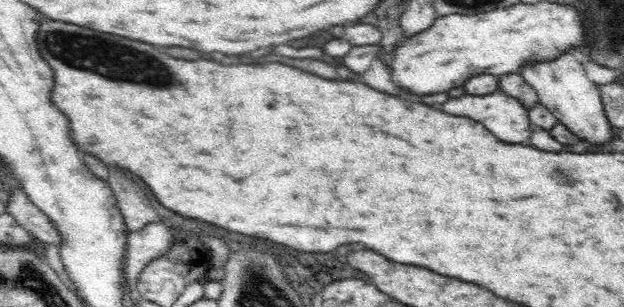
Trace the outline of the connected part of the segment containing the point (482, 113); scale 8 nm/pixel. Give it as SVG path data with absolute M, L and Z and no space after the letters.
M501 91L479 97L473 94L463 95L449 99L440 107L443 107L443 111L449 111L449 115L465 115L465 117L471 117L471 119L483 123L495 137L503 140L504 143L528 145L530 142L534 126L529 119L528 108L523 107L519 100Z

